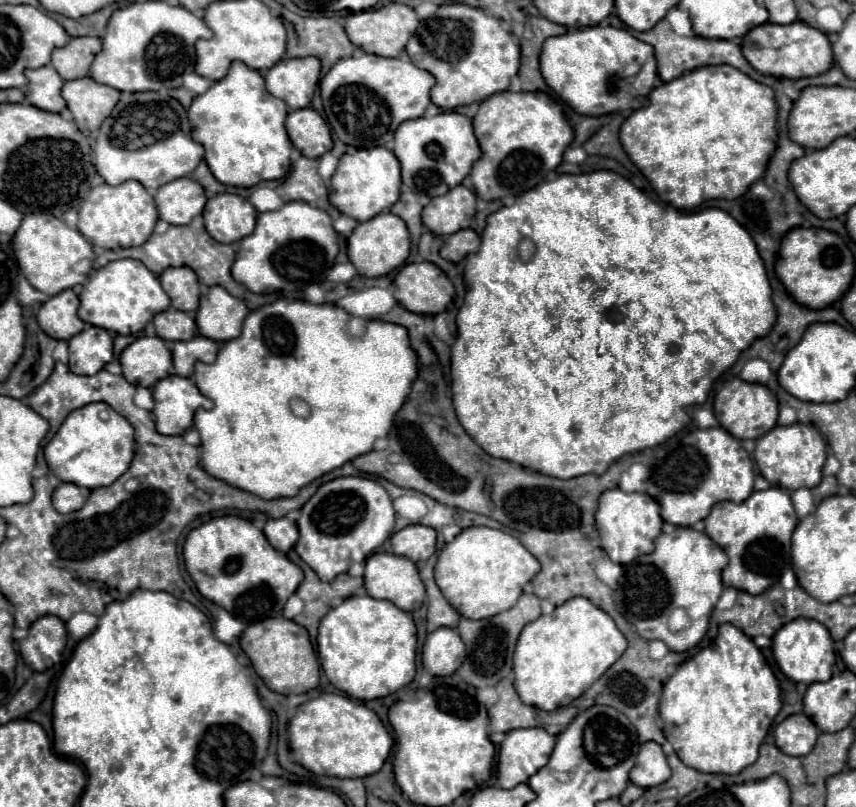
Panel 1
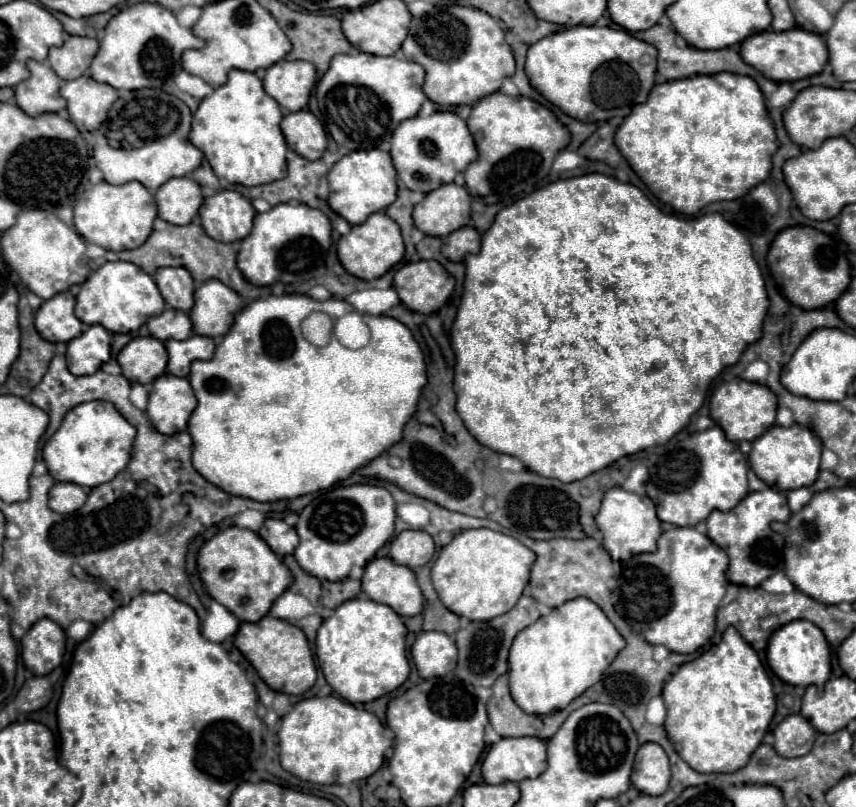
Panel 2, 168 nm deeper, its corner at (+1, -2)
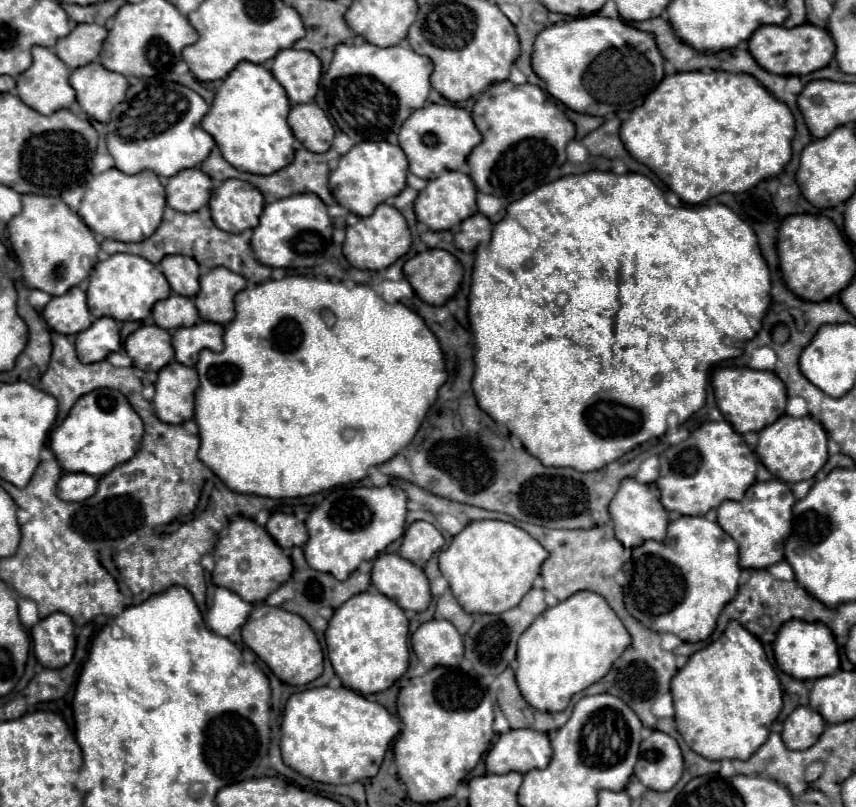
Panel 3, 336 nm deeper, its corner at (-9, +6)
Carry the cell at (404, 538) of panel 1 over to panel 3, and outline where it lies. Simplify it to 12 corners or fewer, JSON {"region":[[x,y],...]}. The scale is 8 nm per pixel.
{"region":[[414,521],[400,555],[414,565],[444,545],[442,533],[428,521]]}

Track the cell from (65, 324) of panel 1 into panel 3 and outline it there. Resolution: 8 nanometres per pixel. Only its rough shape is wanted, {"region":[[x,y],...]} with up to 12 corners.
{"region":[[72,287],[52,297],[42,317],[56,333],[92,325],[86,293]]}

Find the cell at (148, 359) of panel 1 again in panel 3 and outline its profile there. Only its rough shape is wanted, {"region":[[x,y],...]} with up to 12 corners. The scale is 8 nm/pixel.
{"region":[[142,325],[124,349],[134,367],[160,371],[174,357],[172,337]]}

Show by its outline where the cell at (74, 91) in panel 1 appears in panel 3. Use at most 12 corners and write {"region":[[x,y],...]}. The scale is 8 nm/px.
{"region":[[94,61],[74,69],[76,101],[108,123],[128,79]]}

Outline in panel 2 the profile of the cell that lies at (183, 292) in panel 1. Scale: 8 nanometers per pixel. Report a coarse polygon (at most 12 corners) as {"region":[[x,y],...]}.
{"region":[[162,267],[154,281],[166,303],[194,305],[194,279],[184,267]]}

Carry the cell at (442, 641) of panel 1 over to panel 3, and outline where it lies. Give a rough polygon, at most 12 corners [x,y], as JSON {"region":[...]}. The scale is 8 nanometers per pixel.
{"region":[[432,619],[410,643],[426,669],[458,667],[462,635],[450,621]]}

